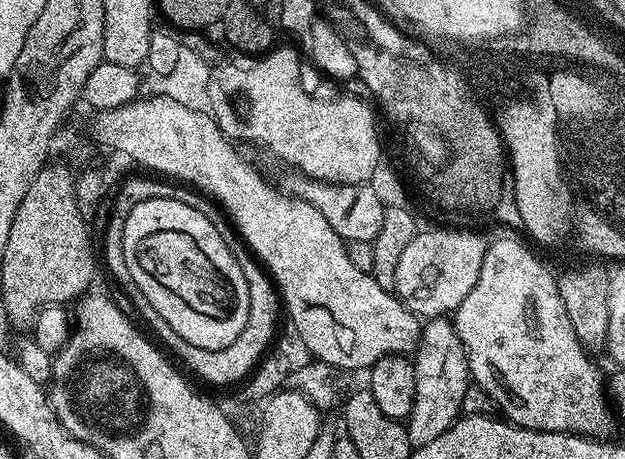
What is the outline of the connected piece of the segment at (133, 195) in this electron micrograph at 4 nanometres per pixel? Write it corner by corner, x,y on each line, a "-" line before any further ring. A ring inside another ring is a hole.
161,177
149,178
153,179
129,179
118,189
118,199
113,203
113,220
105,227
105,263
109,266
114,281
125,290
126,297
137,306
138,313
145,318
146,325
203,382
210,383
213,387
229,387
232,383
237,382
240,384
242,381
248,380
249,376
253,374
257,364
265,358
275,336
278,334
279,322
277,323
277,318
280,315
282,318
283,304
277,284
273,282
269,272
265,270
257,256
250,251
249,246
245,244
245,240
238,235
237,229
233,226
229,216
210,196
194,189
192,186
182,185
177,181
166,181
-
148,199
174,199
175,201
183,201
183,205
191,205
195,209
199,209
199,213
203,213
203,217
207,217
207,221
211,221
211,225
215,225
215,229
219,229
219,237
223,237
223,241
227,241
227,249
231,249
235,261
239,261
239,269
243,269
243,277
247,281
250,309
247,325
243,325
239,337
235,337
235,341
231,341
231,345
212,351
211,349
199,349
199,345
191,345
187,341
183,341
183,337
179,337
179,333
172,331
167,325
167,321
163,321
163,317
159,317
159,313
155,313
155,309
151,309
151,301
147,301
147,297
143,297
143,293
139,293
139,285
135,285
135,281
131,277
131,269
127,269
127,257
123,257
121,224
127,221
131,209
135,209
135,205
139,205
139,201
147,201

